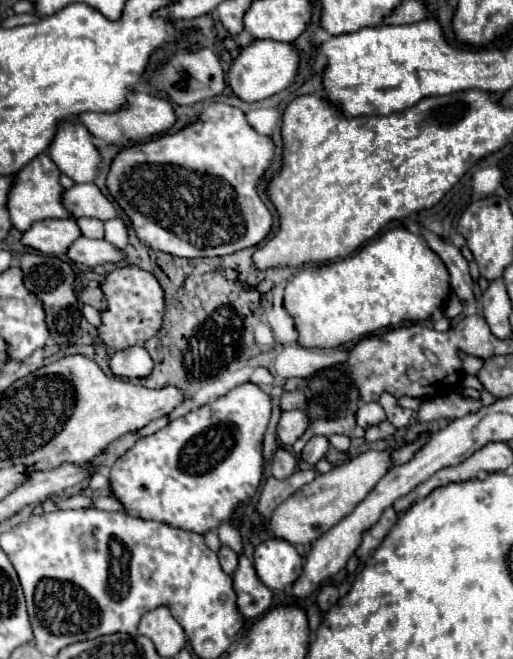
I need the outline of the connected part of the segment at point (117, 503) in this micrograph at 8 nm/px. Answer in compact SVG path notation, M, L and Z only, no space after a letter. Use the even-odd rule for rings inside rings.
M106 495L106 497L94 497L94 507L98 509L104 509L104 511L122 511L124 505L120 499L112 497L112 495Z

